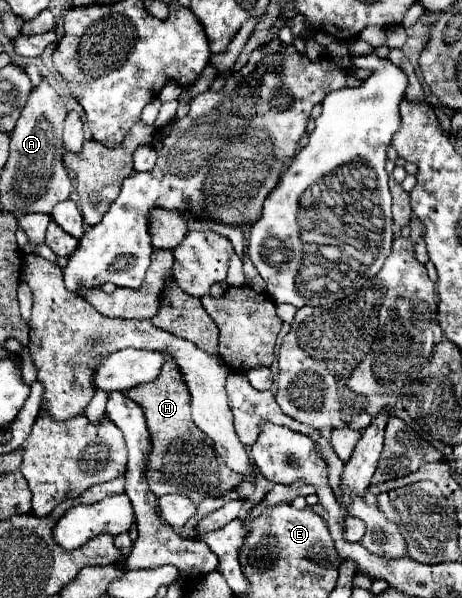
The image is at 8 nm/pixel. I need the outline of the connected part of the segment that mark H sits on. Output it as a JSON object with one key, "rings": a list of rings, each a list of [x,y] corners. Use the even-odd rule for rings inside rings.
{"rings":[[[167,361],[161,369],[161,375],[153,383],[133,387],[127,391],[127,395],[133,401],[137,401],[145,411],[147,427],[153,441],[153,453],[147,467],[147,481],[149,489],[157,497],[177,493],[189,497],[195,505],[199,505],[207,497],[223,497],[225,493],[241,485],[241,475],[231,471],[219,459],[215,447],[205,441],[205,435],[197,431],[191,419],[191,395],[175,361]]]}

